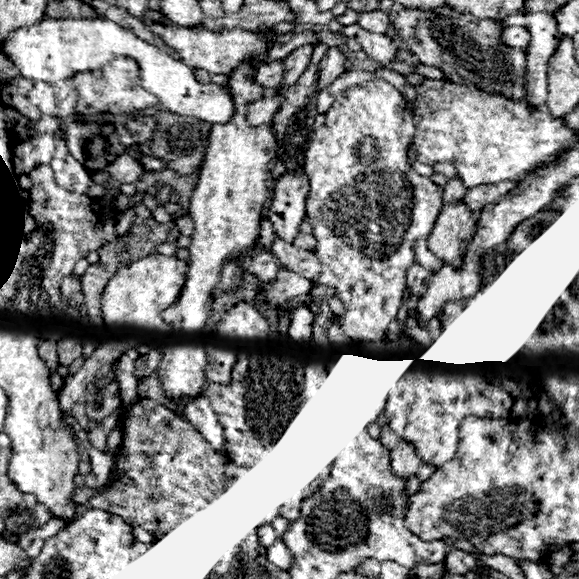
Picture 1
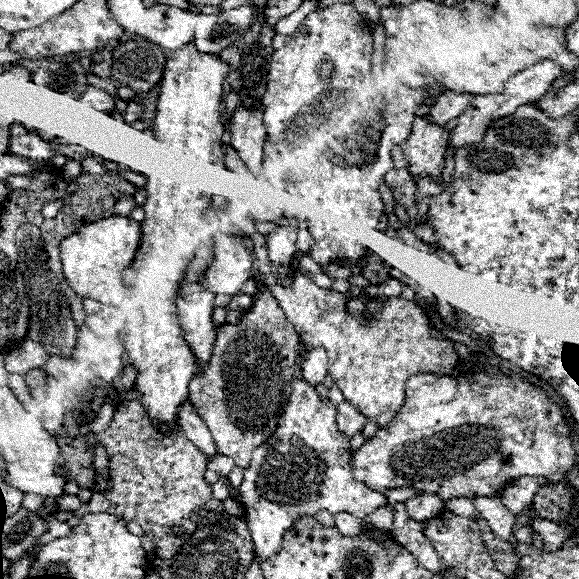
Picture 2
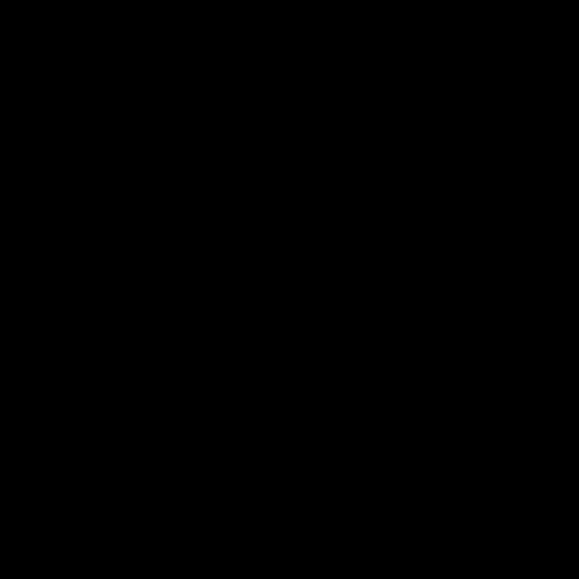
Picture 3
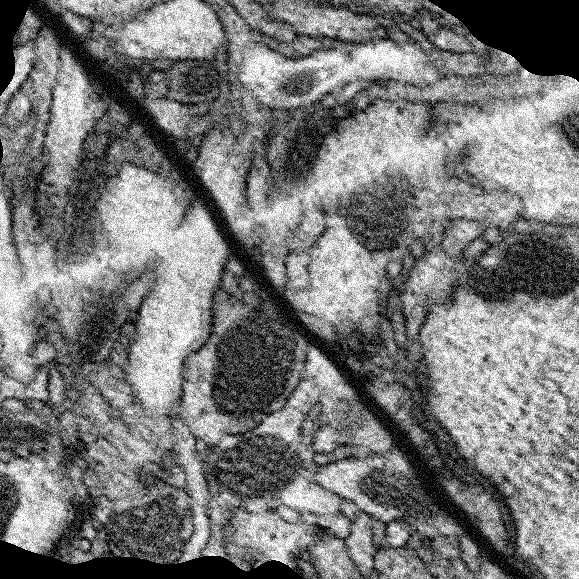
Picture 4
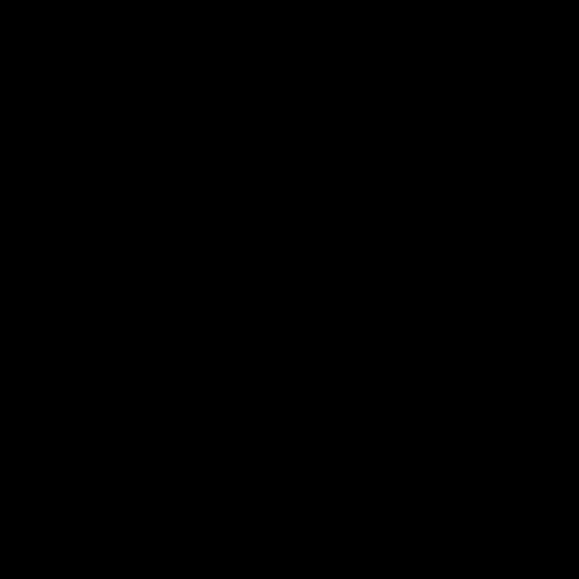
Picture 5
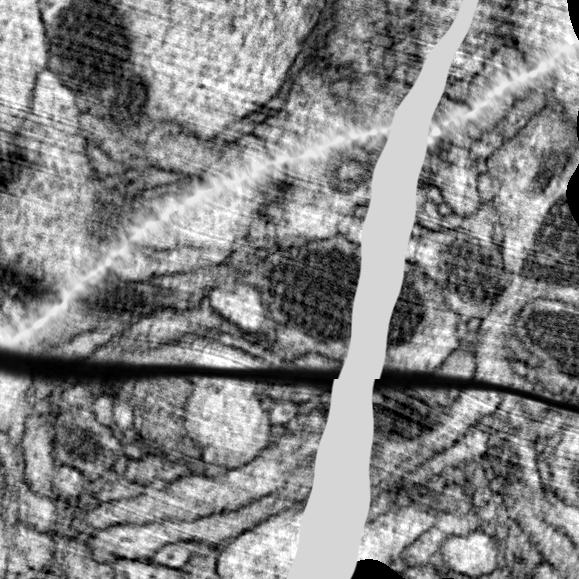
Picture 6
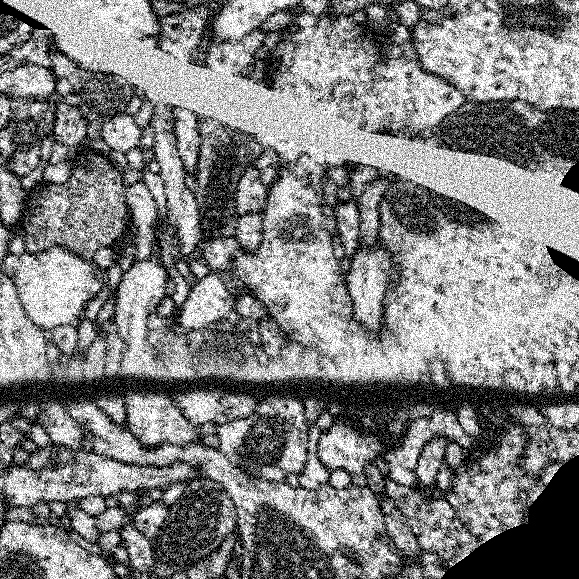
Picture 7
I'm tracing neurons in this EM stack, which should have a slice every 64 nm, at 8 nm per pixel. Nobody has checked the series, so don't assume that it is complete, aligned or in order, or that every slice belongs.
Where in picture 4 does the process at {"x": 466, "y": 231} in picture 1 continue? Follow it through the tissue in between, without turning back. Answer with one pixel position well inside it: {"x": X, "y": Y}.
{"x": 430, "y": 277}

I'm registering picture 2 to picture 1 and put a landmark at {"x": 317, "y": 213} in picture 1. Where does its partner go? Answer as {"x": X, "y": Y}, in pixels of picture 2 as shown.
{"x": 278, "y": 136}

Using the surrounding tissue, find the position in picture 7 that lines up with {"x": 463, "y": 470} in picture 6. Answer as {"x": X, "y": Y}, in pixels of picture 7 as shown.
{"x": 36, "y": 411}

